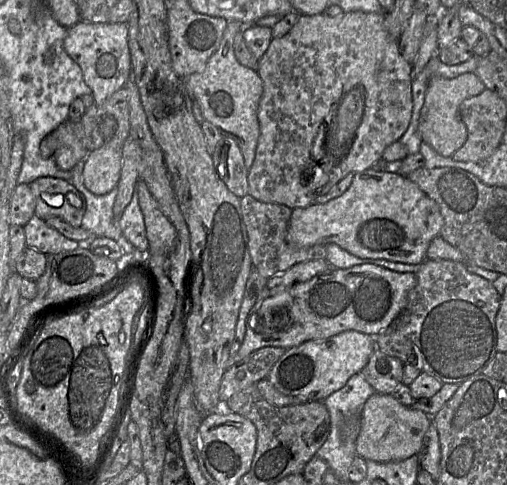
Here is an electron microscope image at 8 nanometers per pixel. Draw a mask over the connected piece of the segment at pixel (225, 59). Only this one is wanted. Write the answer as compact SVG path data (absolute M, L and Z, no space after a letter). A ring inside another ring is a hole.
M237 20L228 21L218 49L203 69L182 81L188 94L199 103L205 120L217 127L223 137L237 142L249 172L260 136L258 109L263 95L263 82L257 70L241 65L235 57L234 39L237 33L244 30L244 26L245 24Z

